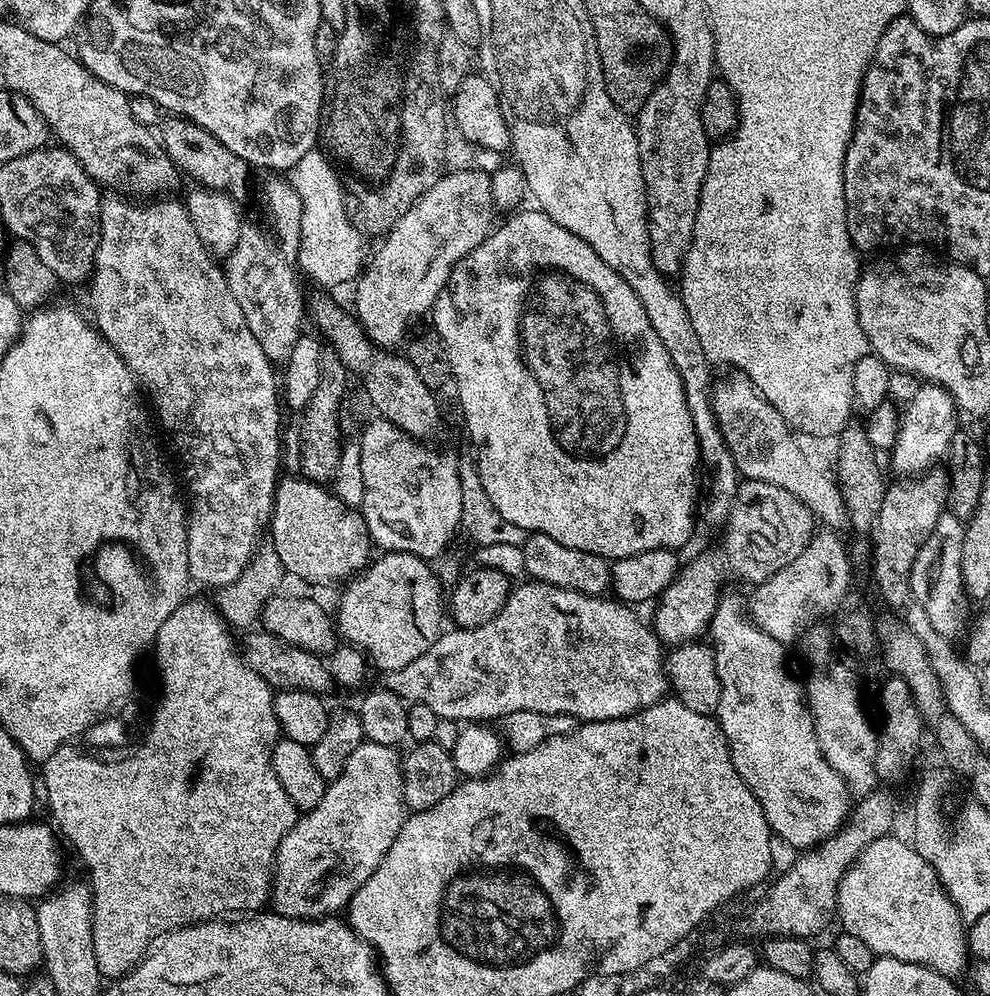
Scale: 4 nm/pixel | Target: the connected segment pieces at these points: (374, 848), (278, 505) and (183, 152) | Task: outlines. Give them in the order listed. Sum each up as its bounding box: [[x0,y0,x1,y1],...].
[[270,741,406,918],[270,476,371,584],[162,118,250,200]]

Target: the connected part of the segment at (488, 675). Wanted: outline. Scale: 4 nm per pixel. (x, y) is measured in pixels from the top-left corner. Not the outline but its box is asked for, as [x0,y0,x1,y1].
[383,581,670,722]

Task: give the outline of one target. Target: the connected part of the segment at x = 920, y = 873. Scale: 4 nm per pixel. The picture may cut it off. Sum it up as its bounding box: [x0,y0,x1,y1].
[836,834,970,977]

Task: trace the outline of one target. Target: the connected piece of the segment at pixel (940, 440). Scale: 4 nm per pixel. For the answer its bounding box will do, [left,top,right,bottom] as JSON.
[890,383,958,474]

